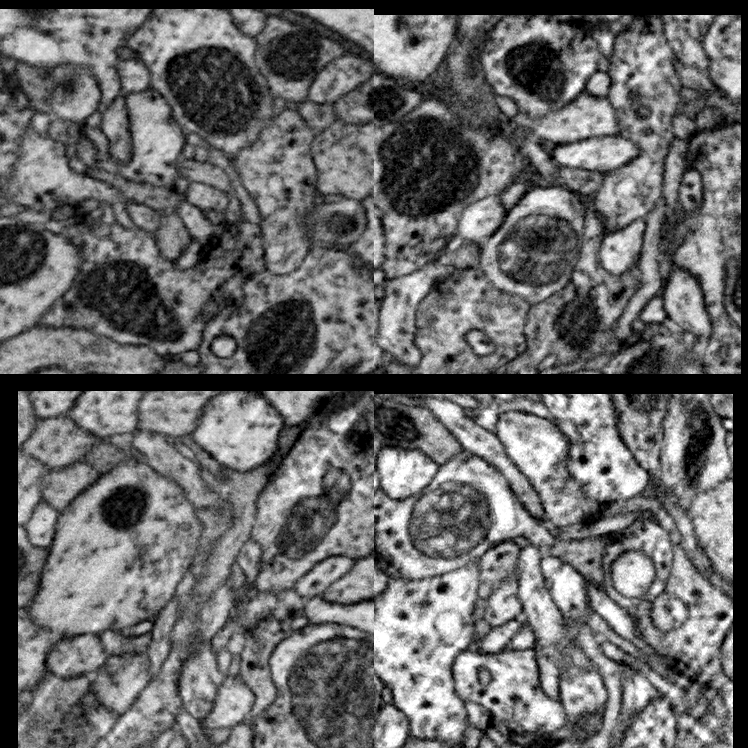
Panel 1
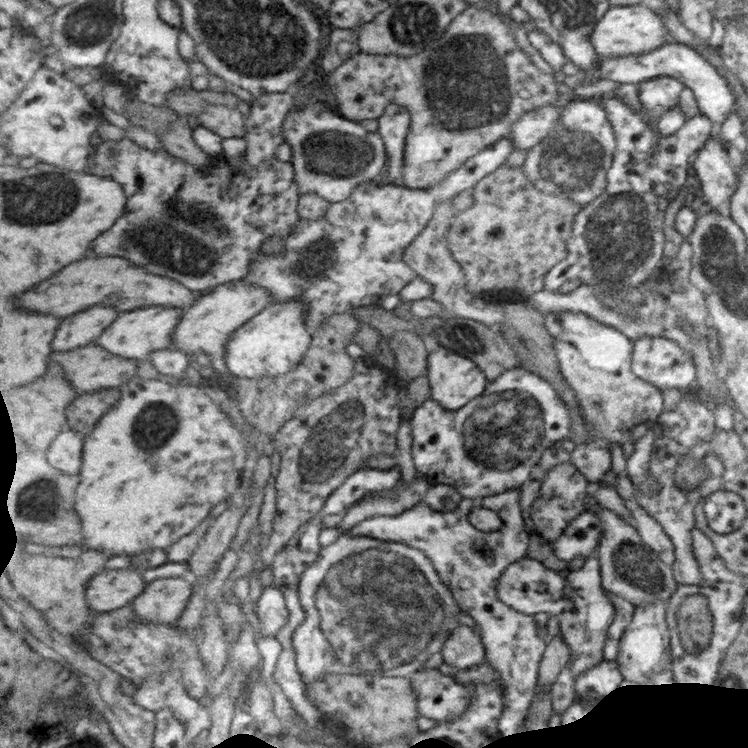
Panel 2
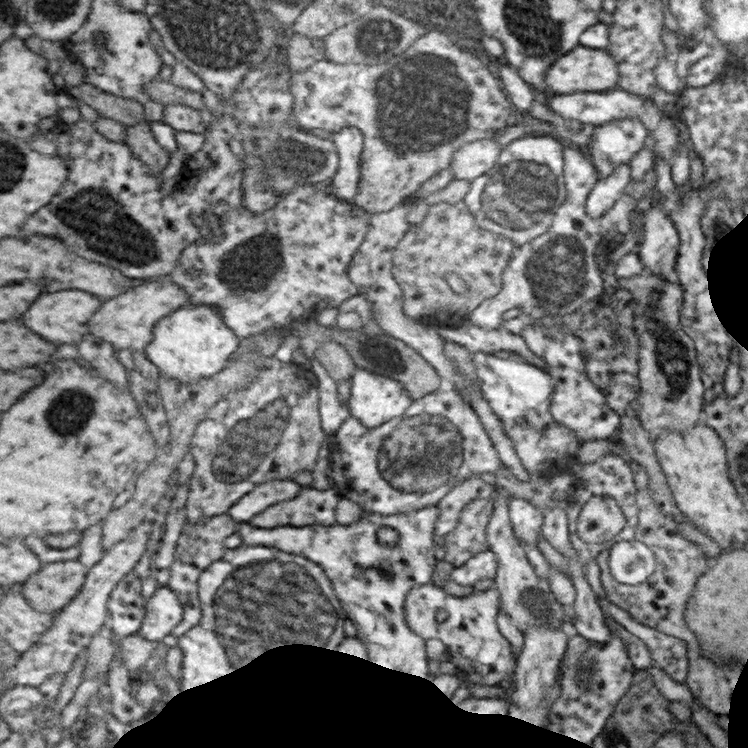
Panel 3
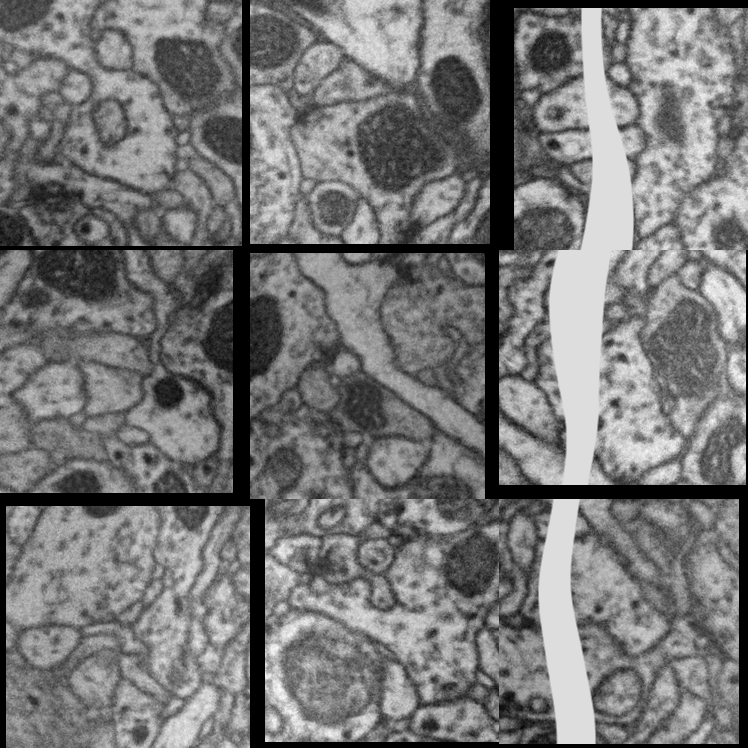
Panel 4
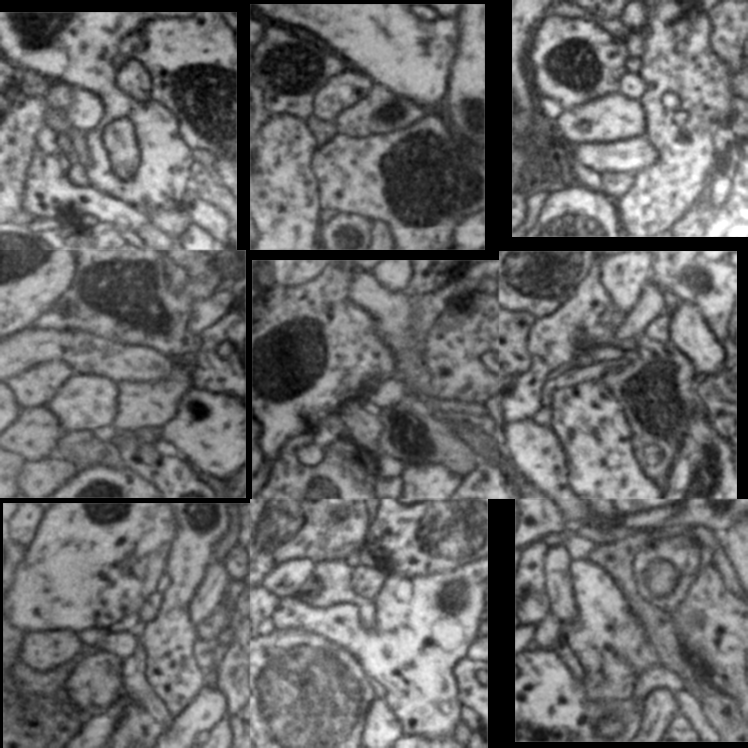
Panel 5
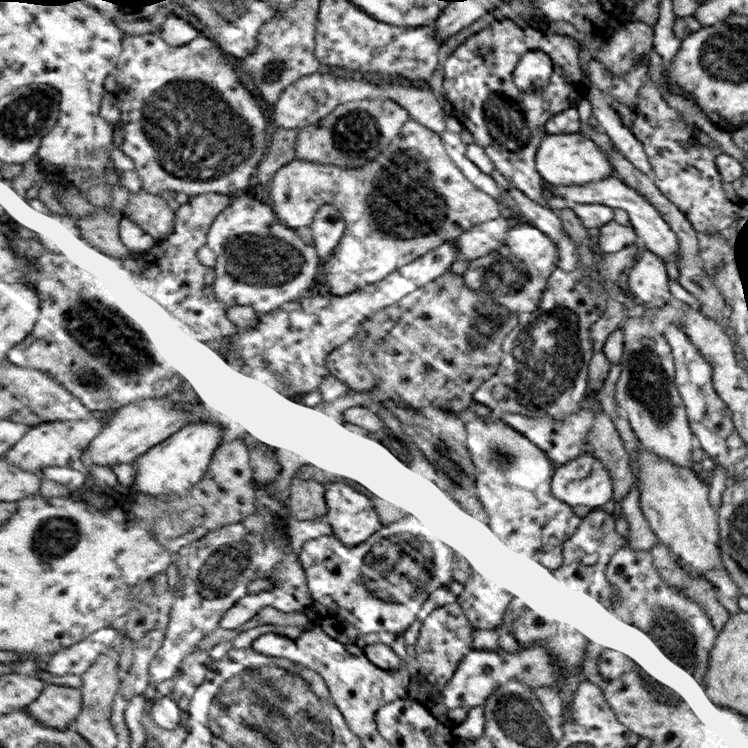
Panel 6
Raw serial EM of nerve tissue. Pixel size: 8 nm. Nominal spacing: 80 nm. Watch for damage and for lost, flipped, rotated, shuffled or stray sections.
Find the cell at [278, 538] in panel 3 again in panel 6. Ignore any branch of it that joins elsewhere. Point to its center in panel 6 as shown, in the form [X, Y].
[359, 687]

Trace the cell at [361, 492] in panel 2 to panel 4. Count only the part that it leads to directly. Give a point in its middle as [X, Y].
[298, 552]

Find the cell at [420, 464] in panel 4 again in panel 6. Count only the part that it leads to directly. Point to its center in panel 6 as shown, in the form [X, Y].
[353, 517]

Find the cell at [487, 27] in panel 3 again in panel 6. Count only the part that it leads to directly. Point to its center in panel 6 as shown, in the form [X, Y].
[509, 125]

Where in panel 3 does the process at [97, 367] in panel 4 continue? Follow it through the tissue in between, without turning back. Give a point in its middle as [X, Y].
[130, 320]

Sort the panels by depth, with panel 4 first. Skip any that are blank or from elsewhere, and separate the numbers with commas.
4, 5, 1, 3, 2, 6

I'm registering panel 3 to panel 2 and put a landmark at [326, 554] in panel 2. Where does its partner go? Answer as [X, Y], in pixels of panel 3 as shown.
[227, 556]

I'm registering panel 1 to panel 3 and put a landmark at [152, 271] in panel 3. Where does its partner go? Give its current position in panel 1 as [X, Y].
[182, 347]

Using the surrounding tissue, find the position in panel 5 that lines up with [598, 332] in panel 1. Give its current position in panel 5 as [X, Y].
[599, 350]

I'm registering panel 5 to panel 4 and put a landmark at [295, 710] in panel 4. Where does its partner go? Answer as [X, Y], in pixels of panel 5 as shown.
[275, 733]

